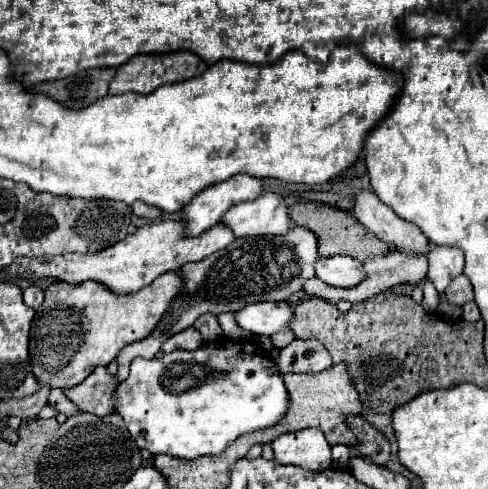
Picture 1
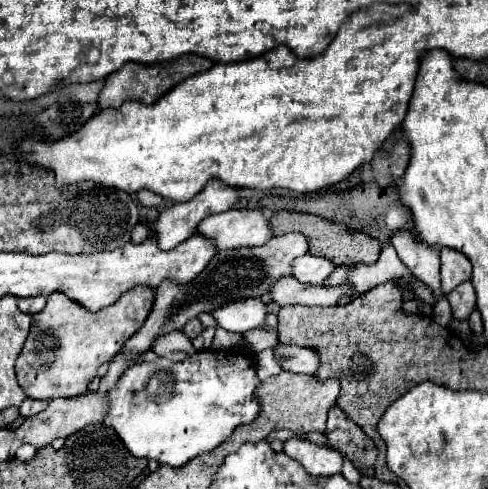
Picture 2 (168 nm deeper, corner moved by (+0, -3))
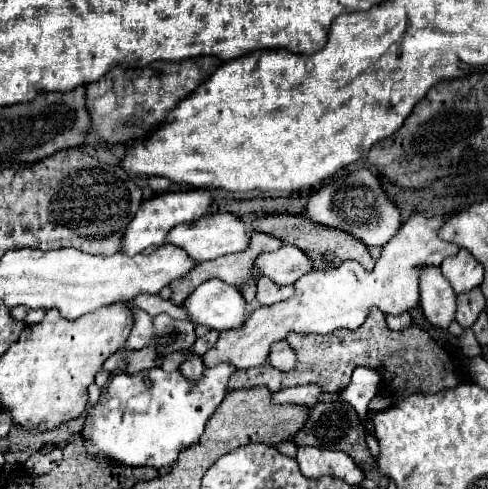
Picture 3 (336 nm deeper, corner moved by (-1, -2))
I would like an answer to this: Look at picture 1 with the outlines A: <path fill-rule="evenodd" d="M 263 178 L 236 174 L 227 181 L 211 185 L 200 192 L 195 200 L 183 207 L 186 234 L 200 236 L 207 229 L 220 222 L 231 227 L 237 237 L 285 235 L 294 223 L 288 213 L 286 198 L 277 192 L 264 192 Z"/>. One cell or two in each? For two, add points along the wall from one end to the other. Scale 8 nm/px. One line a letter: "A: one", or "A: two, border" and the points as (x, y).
A: two, border (263, 192), (253, 199), (243, 200), (238, 204), (234, 204), (222, 216), (221, 221)

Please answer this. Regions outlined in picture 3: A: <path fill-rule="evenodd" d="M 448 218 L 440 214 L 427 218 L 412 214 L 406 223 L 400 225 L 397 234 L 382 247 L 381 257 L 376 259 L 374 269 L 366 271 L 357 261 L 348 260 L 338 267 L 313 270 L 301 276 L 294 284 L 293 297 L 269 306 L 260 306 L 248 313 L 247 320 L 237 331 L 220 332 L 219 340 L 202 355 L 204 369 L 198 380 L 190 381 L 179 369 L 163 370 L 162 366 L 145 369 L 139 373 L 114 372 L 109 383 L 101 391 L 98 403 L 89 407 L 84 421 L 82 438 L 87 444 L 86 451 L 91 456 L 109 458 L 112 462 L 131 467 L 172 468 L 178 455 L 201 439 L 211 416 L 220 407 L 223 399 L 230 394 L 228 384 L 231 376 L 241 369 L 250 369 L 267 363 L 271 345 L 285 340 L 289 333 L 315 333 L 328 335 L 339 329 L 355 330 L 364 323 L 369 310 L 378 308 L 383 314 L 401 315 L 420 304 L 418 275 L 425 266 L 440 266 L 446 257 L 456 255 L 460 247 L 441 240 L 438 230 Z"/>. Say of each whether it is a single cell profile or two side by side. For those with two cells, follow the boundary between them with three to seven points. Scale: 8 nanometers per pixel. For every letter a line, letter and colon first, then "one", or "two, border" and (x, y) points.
A: two, border (204, 367), (223, 361), (230, 362), (237, 369)

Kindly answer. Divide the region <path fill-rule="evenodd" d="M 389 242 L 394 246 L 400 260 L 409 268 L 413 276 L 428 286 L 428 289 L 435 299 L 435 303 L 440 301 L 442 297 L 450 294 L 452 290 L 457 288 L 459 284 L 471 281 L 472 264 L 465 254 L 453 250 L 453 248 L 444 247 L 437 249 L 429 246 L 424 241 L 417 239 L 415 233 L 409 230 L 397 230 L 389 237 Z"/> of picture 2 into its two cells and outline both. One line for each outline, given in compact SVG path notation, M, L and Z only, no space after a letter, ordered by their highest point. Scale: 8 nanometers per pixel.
M397 230L389 237L400 260L409 268L413 276L428 286L435 303L445 296L441 288L441 258L439 249L417 239L409 230Z
M444 247L439 249L441 258L441 288L445 295L450 294L459 284L471 281L472 264L465 254Z

